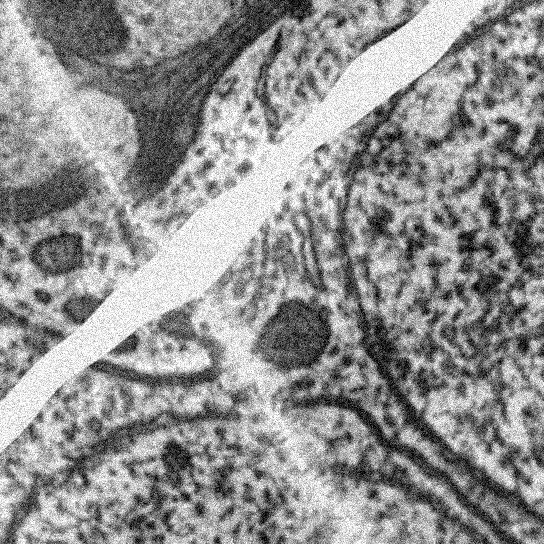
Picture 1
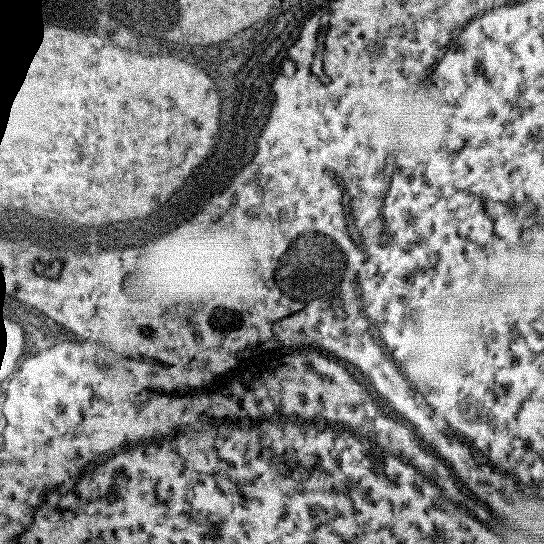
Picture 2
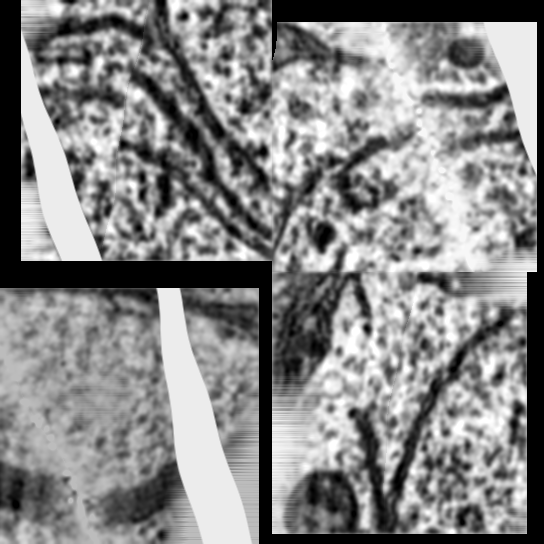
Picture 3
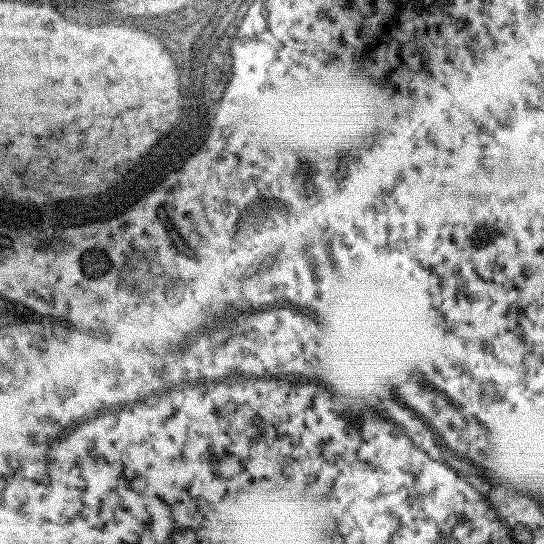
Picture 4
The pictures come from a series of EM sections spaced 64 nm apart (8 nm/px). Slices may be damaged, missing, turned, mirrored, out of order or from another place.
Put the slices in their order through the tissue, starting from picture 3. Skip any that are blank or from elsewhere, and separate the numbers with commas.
3, 4, 2, 1

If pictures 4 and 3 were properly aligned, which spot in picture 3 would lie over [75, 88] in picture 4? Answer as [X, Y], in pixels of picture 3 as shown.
[115, 380]

